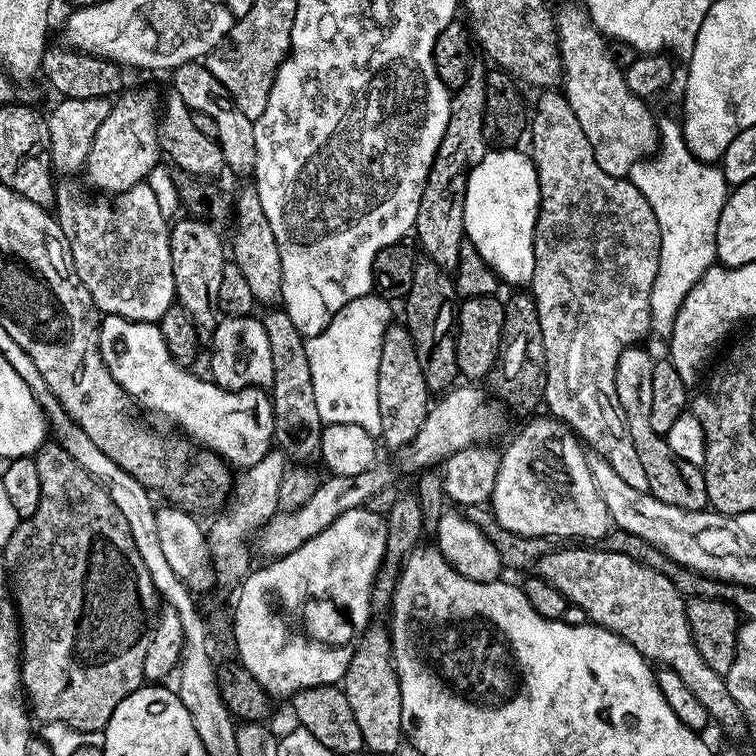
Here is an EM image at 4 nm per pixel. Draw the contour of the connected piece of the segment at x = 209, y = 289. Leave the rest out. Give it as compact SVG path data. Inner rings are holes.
M185 218L171 225L170 250L172 273L179 307L188 311L196 327L196 335L211 337L218 323L218 286L222 282L222 270L226 263L226 244L220 241L221 234L212 224L193 218Z

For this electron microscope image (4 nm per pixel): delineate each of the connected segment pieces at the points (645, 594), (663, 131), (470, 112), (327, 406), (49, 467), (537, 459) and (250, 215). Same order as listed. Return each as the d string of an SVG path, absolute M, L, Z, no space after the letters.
M572 546L576 548L560 548L550 550L540 557L534 565L535 575L541 576L550 586L554 586L568 600L573 608L580 608L591 623L599 628L605 628L622 637L634 650L643 654L644 659L660 668L669 668L686 682L687 688L694 693L694 698L706 706L709 717L716 720L724 728L732 728L736 723L741 723L740 707L734 698L726 690L724 677L718 674L718 670L712 669L706 663L706 658L698 654L698 646L694 646L694 638L690 634L690 626L686 618L686 600L680 595L680 591L666 578L666 574L658 574L650 566L640 564L634 558L626 558L626 554L614 554L605 552L600 546Z
M679 119L663 120L658 124L660 142L654 155L647 160L639 160L630 173L634 187L650 202L654 218L660 231L660 261L658 274L654 278L652 293L648 295L648 308L653 321L675 320L686 294L700 281L705 270L717 263L716 231L718 218L728 201L730 186L724 181L724 173L715 163L697 160L696 155L688 149L684 141L684 130Z
M469 74L461 88L452 92L450 122L442 132L442 142L426 178L426 190L418 206L418 218L414 236L424 247L423 255L445 270L455 269L460 257L460 245L465 243L464 199L468 185L468 173L482 162L484 142L484 111L486 110L486 86L484 76Z
M379 294L359 296L345 304L317 336L307 337L314 402L318 402L318 414L325 425L353 424L379 433L378 366L384 334L394 320L392 308Z
M44 443L34 454L34 459L38 466L38 486L42 486L42 498L38 502L38 510L34 510L32 516L25 516L17 523L10 542L3 545L2 548L4 564L8 567L9 578L7 577L7 579L10 581L10 592L14 597L16 614L20 622L22 688L26 693L26 700L28 696L27 703L30 705L31 715L35 719L37 716L40 722L50 720L66 722L80 732L100 734L110 722L110 714L114 714L114 710L118 710L118 702L122 702L122 698L126 698L145 683L142 658L146 658L148 636L153 630L158 615L158 593L154 582L150 582L150 570L146 570L141 556L138 555L138 549L134 546L134 538L130 538L130 526L127 524L126 518L122 518L122 510L118 510L118 506L114 506L110 494L106 494L106 490L101 484L86 470L82 470L82 466L78 466L78 462L74 462L74 458L70 458L70 454L66 454L66 450L61 444Z
M547 418L548 420L532 420L512 441L508 444L508 449L503 449L500 457L500 465L498 466L498 482L494 482L494 494L490 501L492 513L498 518L498 522L502 522L502 526L506 526L506 530L514 530L514 534L526 534L527 536L546 536L555 538L555 536L573 536L576 542L600 542L604 536L613 527L610 514L606 510L606 502L602 502L602 494L598 494L598 490L594 486L594 478L590 474L590 466L588 465L587 455L582 451L581 445L567 444L564 439L570 436L569 429L561 424L555 418Z
M248 182L248 185L237 191L235 195L235 211L234 211L234 226L236 224L236 234L230 240L230 254L242 274L246 277L246 282L250 285L251 293L254 294L259 305L268 304L266 306L277 305L281 301L281 255L278 254L277 239L274 238L274 230L270 227L270 222L266 219L265 211L262 210L262 202L258 197L258 192L253 183Z

